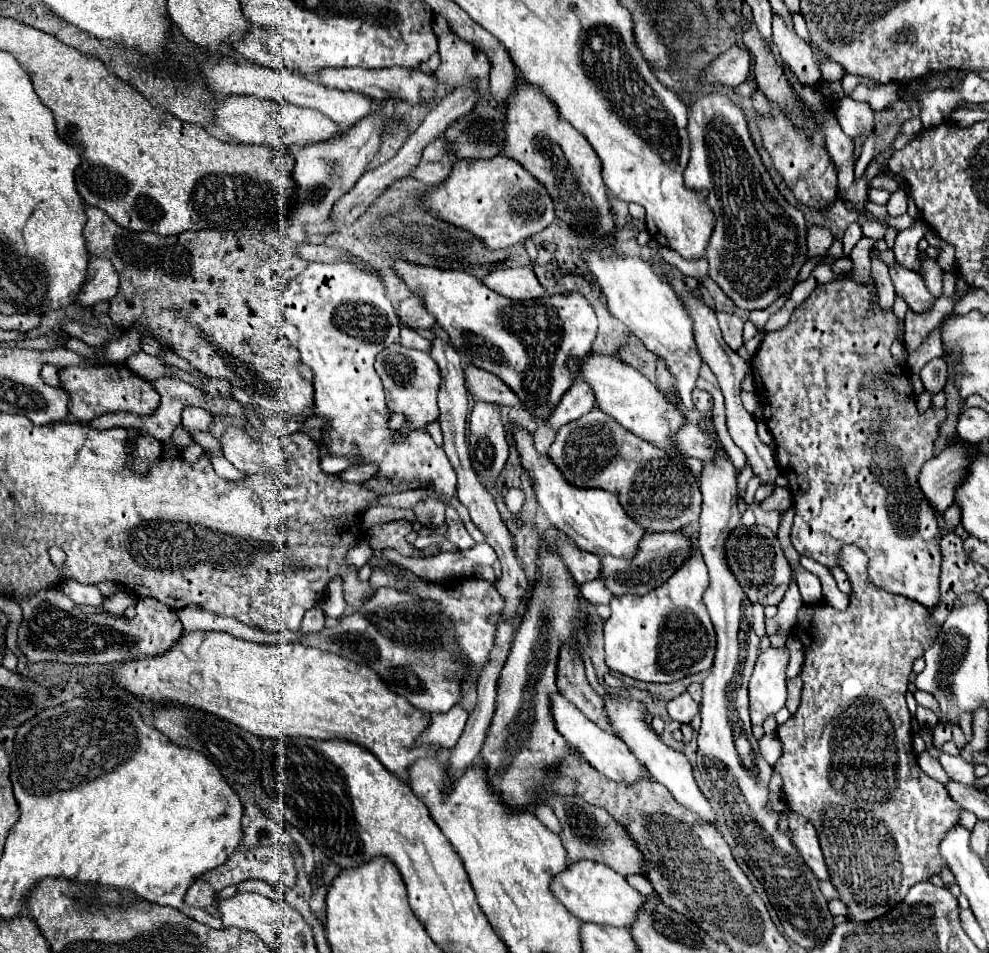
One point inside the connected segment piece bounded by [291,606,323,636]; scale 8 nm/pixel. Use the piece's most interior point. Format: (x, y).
(312, 622)

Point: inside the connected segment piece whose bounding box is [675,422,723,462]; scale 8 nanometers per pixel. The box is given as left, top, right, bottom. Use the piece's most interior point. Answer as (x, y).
(697, 445)

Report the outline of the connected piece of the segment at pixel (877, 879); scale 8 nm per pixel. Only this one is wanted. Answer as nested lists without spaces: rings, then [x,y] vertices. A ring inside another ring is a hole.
[[[843,546],[839,552],[837,562],[841,564],[841,568],[845,570],[845,574],[849,576],[851,582],[851,594],[849,594],[849,606],[847,610],[839,612],[835,608],[831,608],[825,602],[817,602],[817,604],[809,604],[803,606],[801,612],[797,614],[797,626],[793,626],[793,634],[801,640],[803,644],[803,666],[801,666],[801,678],[803,678],[803,692],[801,692],[801,706],[797,710],[795,716],[791,716],[783,726],[777,728],[777,736],[783,744],[783,754],[777,760],[777,764],[773,766],[781,778],[783,778],[783,792],[785,792],[785,802],[801,816],[805,816],[819,834],[821,840],[821,850],[825,854],[825,862],[831,874],[831,882],[833,886],[839,890],[839,898],[849,906],[849,920],[851,922],[869,922],[877,916],[883,916],[885,912],[889,912],[889,908],[893,908],[897,902],[901,902],[905,898],[905,894],[909,892],[909,888],[917,882],[925,882],[931,876],[941,874],[943,868],[947,868],[945,858],[939,852],[939,844],[945,838],[945,834],[959,826],[961,820],[961,812],[963,808],[953,802],[953,798],[949,796],[945,784],[929,778],[917,764],[917,758],[913,754],[913,730],[911,730],[911,714],[907,710],[907,702],[905,702],[905,694],[907,694],[907,682],[909,682],[909,674],[911,674],[911,666],[915,662],[915,658],[923,656],[925,650],[929,646],[933,646],[937,634],[939,634],[939,624],[935,624],[935,620],[931,618],[931,612],[915,602],[909,600],[905,596],[899,594],[891,594],[885,592],[881,588],[877,588],[869,576],[867,570],[861,568],[857,570],[853,566],[853,546]]]

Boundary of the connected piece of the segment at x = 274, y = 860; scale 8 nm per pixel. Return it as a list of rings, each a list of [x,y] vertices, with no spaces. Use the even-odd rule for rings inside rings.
[[[277,842],[277,844],[269,844],[269,846],[257,846],[257,848],[251,848],[251,850],[235,852],[223,866],[201,874],[197,880],[203,880],[203,882],[211,884],[211,888],[215,892],[221,892],[225,886],[235,886],[235,884],[239,884],[243,880],[249,880],[249,878],[265,880],[267,884],[271,884],[281,894],[291,890],[295,886],[295,880],[297,880],[297,870],[295,870],[295,860],[293,860],[289,844]]]

